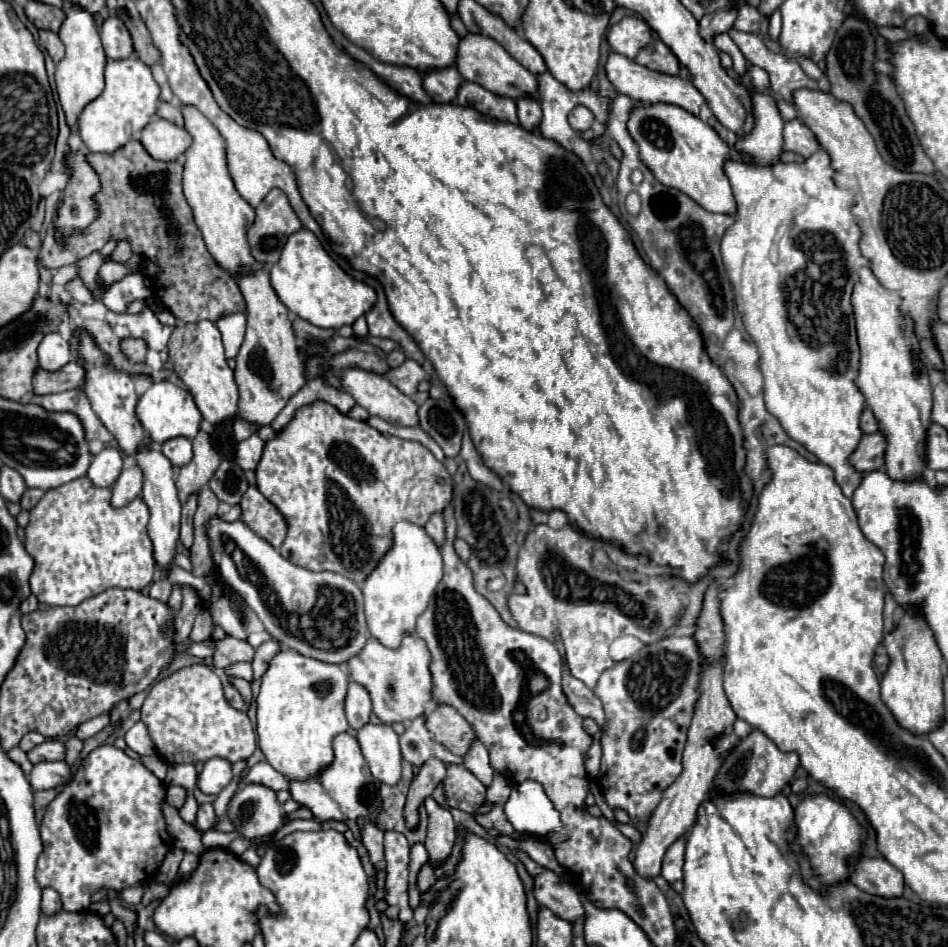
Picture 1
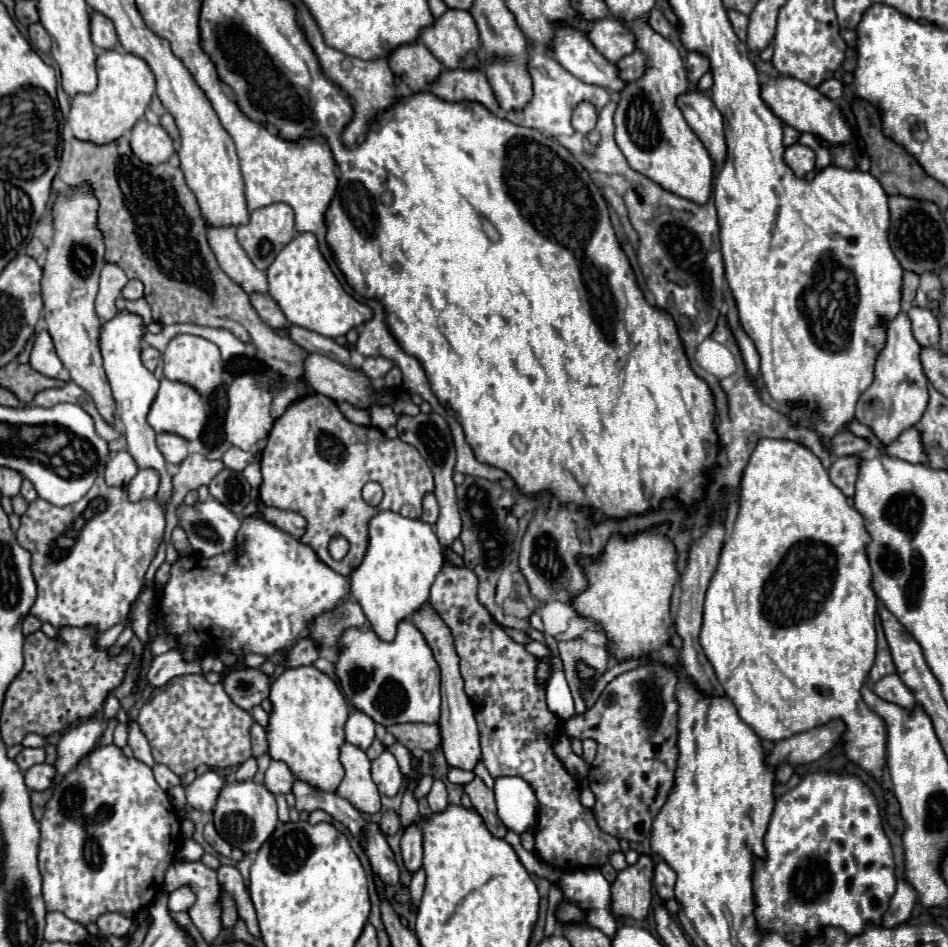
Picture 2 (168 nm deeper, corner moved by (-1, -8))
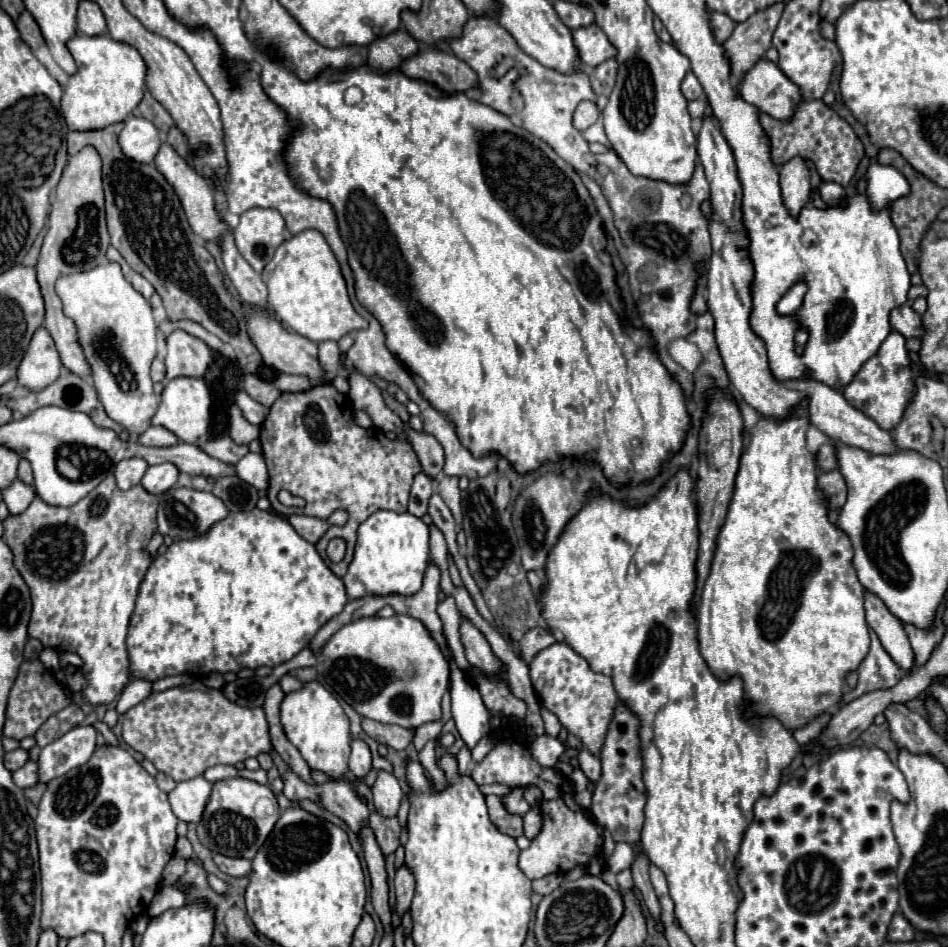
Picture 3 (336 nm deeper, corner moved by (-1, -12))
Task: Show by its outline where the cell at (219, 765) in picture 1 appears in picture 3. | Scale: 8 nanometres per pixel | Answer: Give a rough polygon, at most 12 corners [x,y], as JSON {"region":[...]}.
{"region":[[202,774],[168,792],[178,820],[198,824],[212,784]]}

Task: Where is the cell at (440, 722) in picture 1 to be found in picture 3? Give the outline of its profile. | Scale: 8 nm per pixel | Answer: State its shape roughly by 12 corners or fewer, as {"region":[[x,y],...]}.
{"region":[[362,720],[362,730],[378,744],[404,750],[414,738],[408,728]]}

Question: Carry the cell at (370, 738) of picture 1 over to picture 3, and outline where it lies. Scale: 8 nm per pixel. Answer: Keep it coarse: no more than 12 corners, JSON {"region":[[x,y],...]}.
{"region":[[378,772],[372,788],[376,812],[396,816],[402,796],[390,772]]}

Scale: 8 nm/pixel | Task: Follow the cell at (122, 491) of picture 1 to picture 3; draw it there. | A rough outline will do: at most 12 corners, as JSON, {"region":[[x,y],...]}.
{"region":[[170,462],[150,466],[142,486],[160,494],[174,486],[180,470]]}

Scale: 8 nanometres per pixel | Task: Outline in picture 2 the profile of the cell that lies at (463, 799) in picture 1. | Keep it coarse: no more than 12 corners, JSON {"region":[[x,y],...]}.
{"region":[[478,776],[464,784],[472,808],[496,838],[508,830],[496,816],[494,792]]}

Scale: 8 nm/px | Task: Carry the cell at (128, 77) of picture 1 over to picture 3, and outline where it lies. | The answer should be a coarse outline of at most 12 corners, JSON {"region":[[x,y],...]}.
{"region":[[76,34],[62,96],[68,128],[122,122],[146,64],[108,34]]}

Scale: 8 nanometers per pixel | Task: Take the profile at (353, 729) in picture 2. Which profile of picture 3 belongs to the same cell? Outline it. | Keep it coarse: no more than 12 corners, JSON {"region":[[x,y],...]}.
{"region":[[352,740],[348,768],[362,780],[370,772],[372,756],[366,742]]}

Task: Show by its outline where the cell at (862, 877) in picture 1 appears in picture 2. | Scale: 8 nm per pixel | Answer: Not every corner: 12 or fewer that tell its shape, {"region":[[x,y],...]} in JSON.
{"region":[[906,880],[896,882],[890,908],[882,918],[894,928],[910,918],[916,892]]}

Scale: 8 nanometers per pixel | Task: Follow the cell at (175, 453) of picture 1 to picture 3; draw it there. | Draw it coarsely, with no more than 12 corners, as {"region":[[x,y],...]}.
{"region":[[148,426],[136,438],[142,446],[172,446],[178,438],[166,428]]}

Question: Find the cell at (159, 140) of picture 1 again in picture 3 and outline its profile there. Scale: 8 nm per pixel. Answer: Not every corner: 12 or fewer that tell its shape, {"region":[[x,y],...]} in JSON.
{"region":[[130,116],[118,134],[128,158],[150,164],[162,144],[152,122]]}

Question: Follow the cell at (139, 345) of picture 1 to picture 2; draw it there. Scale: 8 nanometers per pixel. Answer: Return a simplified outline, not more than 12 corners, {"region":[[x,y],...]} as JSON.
{"region":[[152,346],[142,348],[142,362],[154,372],[160,352]]}

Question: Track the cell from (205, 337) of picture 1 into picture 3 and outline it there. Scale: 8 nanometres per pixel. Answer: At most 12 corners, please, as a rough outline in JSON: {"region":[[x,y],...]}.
{"region":[[196,336],[168,338],[166,378],[204,376],[212,352]]}

